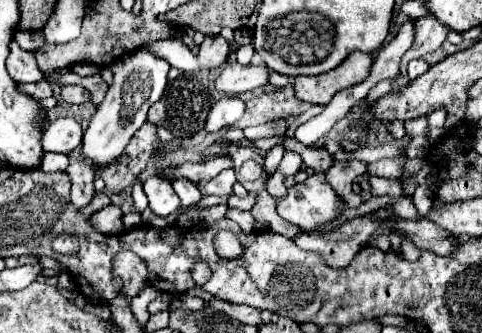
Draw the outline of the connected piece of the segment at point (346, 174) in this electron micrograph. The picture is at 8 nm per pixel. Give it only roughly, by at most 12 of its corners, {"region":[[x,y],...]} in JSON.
{"region":[[359,159],[335,161],[327,171],[329,185],[347,207],[359,207],[353,191],[367,163]]}

